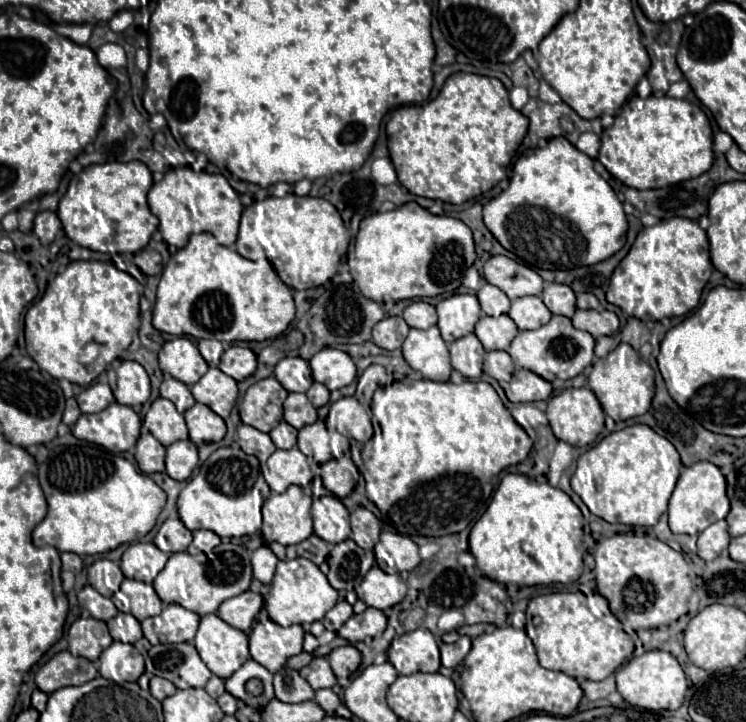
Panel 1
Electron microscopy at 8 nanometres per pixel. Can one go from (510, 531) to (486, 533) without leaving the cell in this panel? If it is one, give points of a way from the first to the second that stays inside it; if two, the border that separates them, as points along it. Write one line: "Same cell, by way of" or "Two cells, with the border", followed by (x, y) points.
Same cell, by way of (498, 529)

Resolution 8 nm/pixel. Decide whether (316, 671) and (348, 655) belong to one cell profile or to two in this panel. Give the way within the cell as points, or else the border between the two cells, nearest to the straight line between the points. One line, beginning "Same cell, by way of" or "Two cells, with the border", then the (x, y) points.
Two cells, with the border (326, 657), (328, 663), (330, 663), (330, 667), (332, 667), (332, 671), (334, 671), (334, 675), (336, 675), (337, 680), (339, 682)

